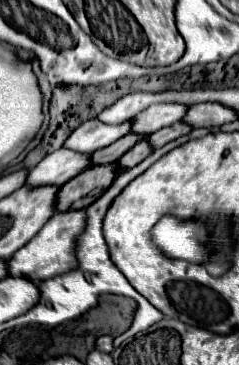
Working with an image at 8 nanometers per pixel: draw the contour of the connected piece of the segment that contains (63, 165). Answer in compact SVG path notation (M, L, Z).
M59 148L47 154L35 168L29 170L25 186L39 188L39 186L59 186L71 180L87 168L87 156L79 152L71 152L67 148Z

